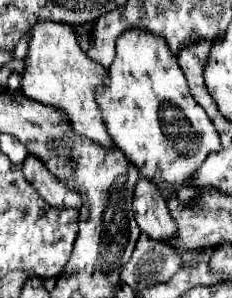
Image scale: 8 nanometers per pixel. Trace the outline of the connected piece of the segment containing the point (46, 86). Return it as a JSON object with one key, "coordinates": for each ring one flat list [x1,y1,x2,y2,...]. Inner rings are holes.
{"coordinates":[[37,20,35,24,31,24,27,34,29,34,29,52,25,56,25,70,21,82,21,90,25,92,25,96,65,110,77,134,87,136,103,146,113,146,113,140,107,134,107,126,101,118,99,104,95,100,95,88,99,88,107,76,105,68,93,62,81,50,73,28,65,22]]}

